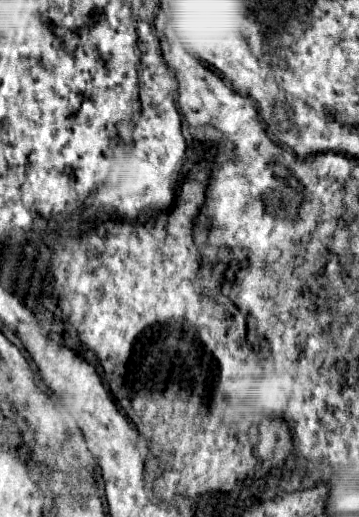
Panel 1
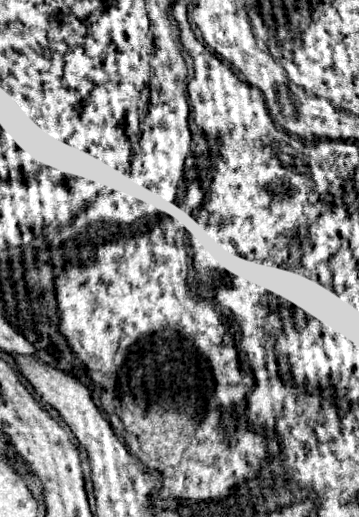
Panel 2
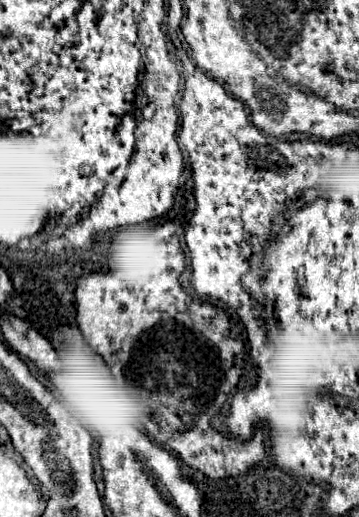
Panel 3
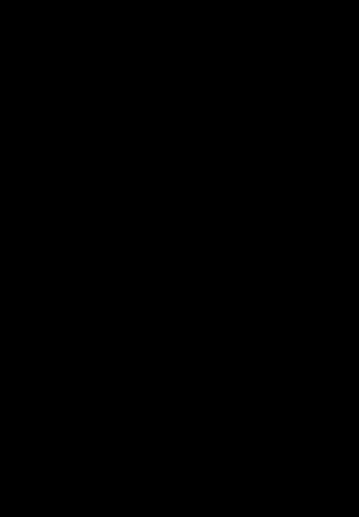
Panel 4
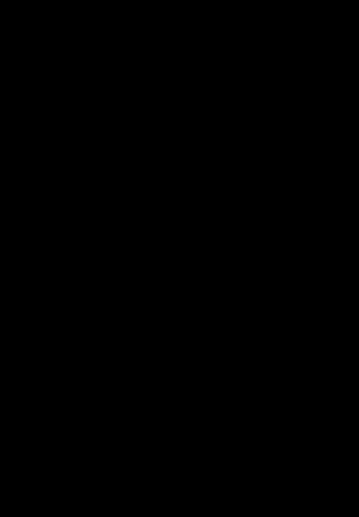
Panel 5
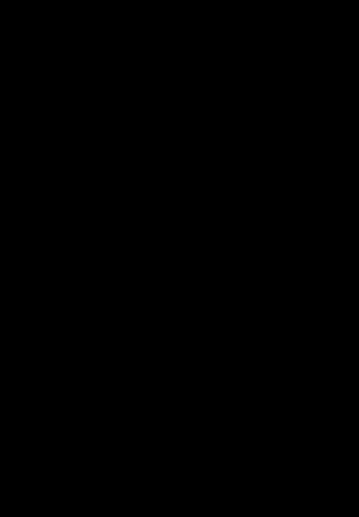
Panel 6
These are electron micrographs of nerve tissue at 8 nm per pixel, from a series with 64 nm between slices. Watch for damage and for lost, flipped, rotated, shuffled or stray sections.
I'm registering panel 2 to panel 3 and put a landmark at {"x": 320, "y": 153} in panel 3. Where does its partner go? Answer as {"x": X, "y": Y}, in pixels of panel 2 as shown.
{"x": 327, "y": 148}

